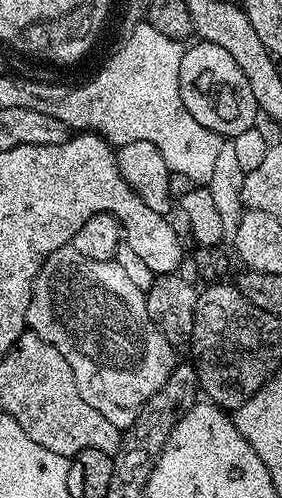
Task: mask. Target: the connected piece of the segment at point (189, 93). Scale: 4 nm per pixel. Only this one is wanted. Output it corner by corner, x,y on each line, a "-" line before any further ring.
197,40
195,44
187,46
179,64
179,91
183,106
194,115
194,119
198,119
198,123
202,123
202,127
219,133
224,139
234,138
253,128
258,118
256,100
238,63
234,63
234,58
214,43

